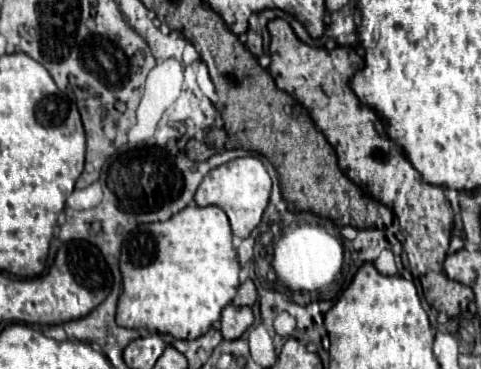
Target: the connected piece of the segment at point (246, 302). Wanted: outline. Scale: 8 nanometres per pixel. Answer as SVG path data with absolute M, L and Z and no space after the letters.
M245 280L239 290L237 290L237 296L233 298L233 304L235 306L253 306L257 300L257 288L251 280Z

